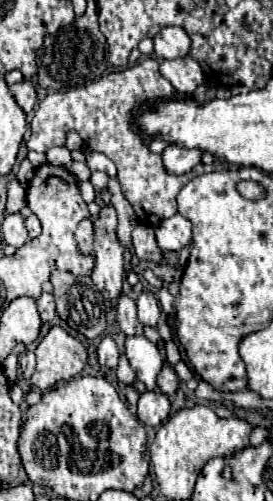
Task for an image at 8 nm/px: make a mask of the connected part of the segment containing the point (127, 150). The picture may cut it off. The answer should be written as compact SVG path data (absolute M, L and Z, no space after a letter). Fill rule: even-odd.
M145 59L125 71L115 71L109 75L87 81L82 86L71 87L47 95L39 109L35 111L35 117L31 121L31 137L27 141L27 147L31 151L45 153L51 147L65 145L65 135L69 131L77 131L85 143L87 149L105 153L109 159L117 165L117 181L121 185L121 191L125 199L135 209L137 221L141 225L153 227L163 219L169 219L177 213L177 193L183 189L185 183L189 183L193 177L204 173L211 173L227 165L205 165L199 163L191 173L185 175L169 175L161 163L161 155L151 153L147 149L147 143L141 135L137 135L137 129L133 127L133 113L137 107L149 103L151 99L173 99L175 89L173 85L159 73L159 65L155 59Z

